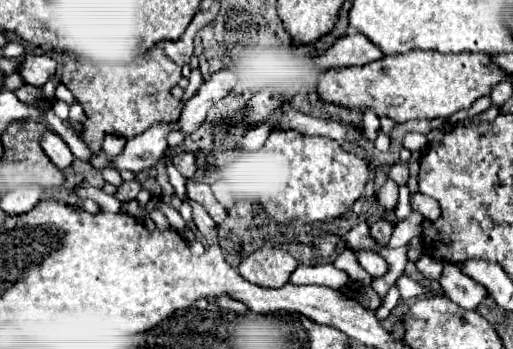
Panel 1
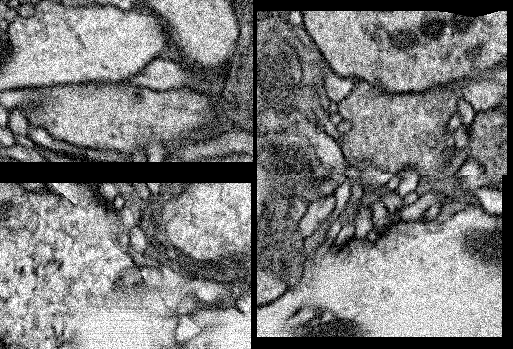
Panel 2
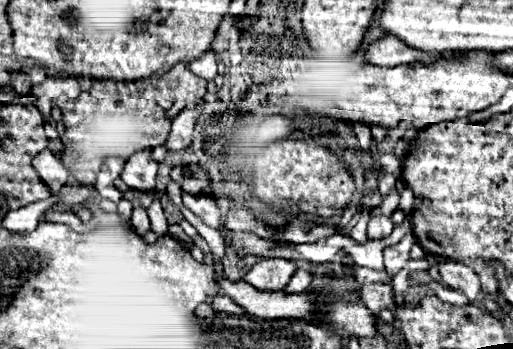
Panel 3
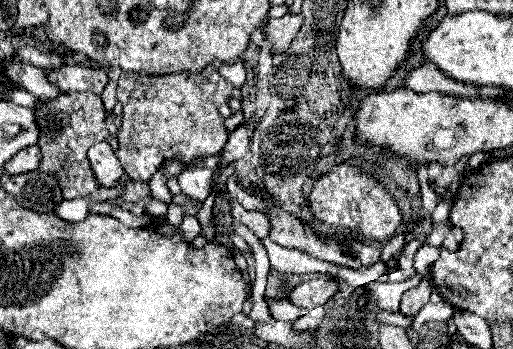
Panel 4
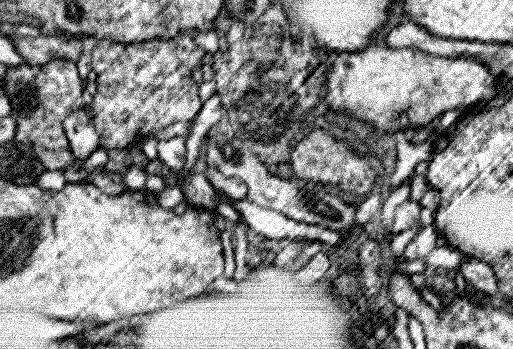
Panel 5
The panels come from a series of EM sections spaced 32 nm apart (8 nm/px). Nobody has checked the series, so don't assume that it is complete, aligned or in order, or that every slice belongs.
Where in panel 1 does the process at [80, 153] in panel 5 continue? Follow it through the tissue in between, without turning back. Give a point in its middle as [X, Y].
[54, 148]

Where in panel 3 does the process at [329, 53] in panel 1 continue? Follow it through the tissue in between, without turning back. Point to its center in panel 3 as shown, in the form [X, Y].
[389, 52]

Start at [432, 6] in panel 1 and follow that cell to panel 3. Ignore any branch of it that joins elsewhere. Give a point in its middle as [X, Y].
[485, 12]

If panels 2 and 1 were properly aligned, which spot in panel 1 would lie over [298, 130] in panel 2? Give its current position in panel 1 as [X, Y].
[221, 92]

